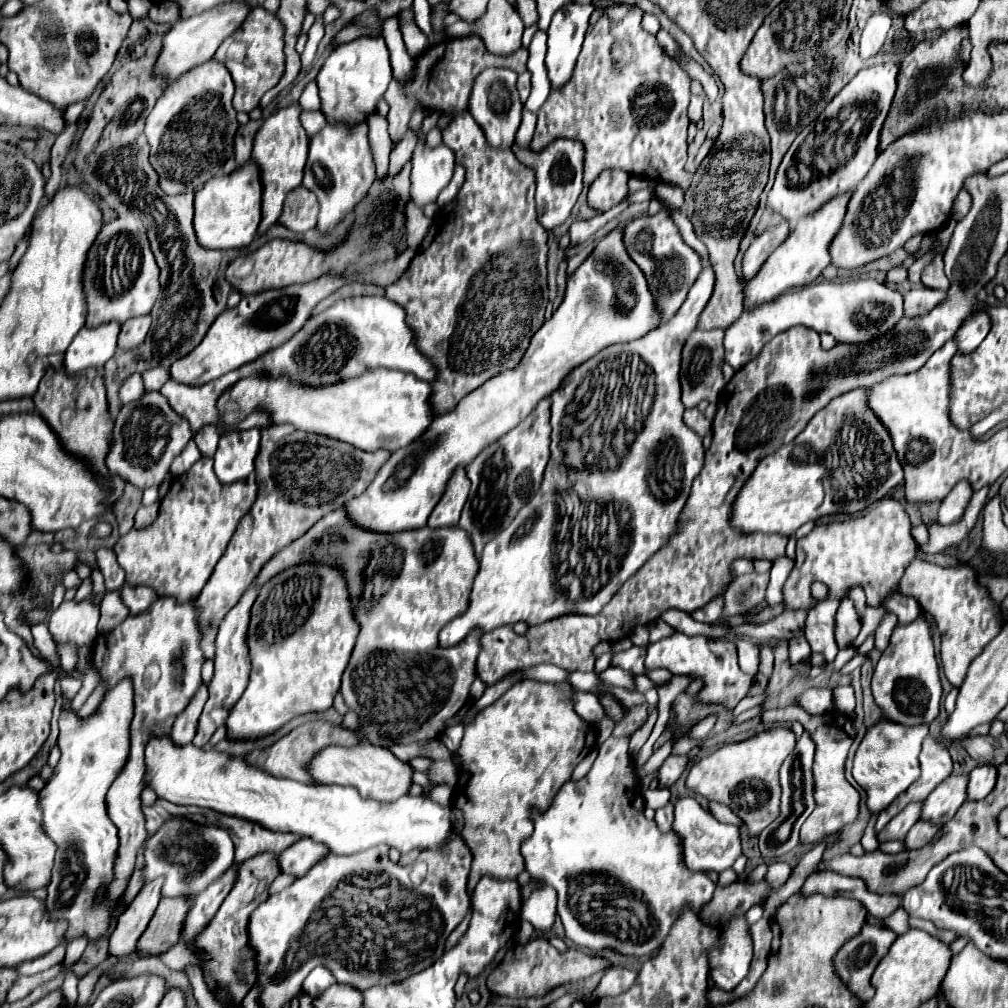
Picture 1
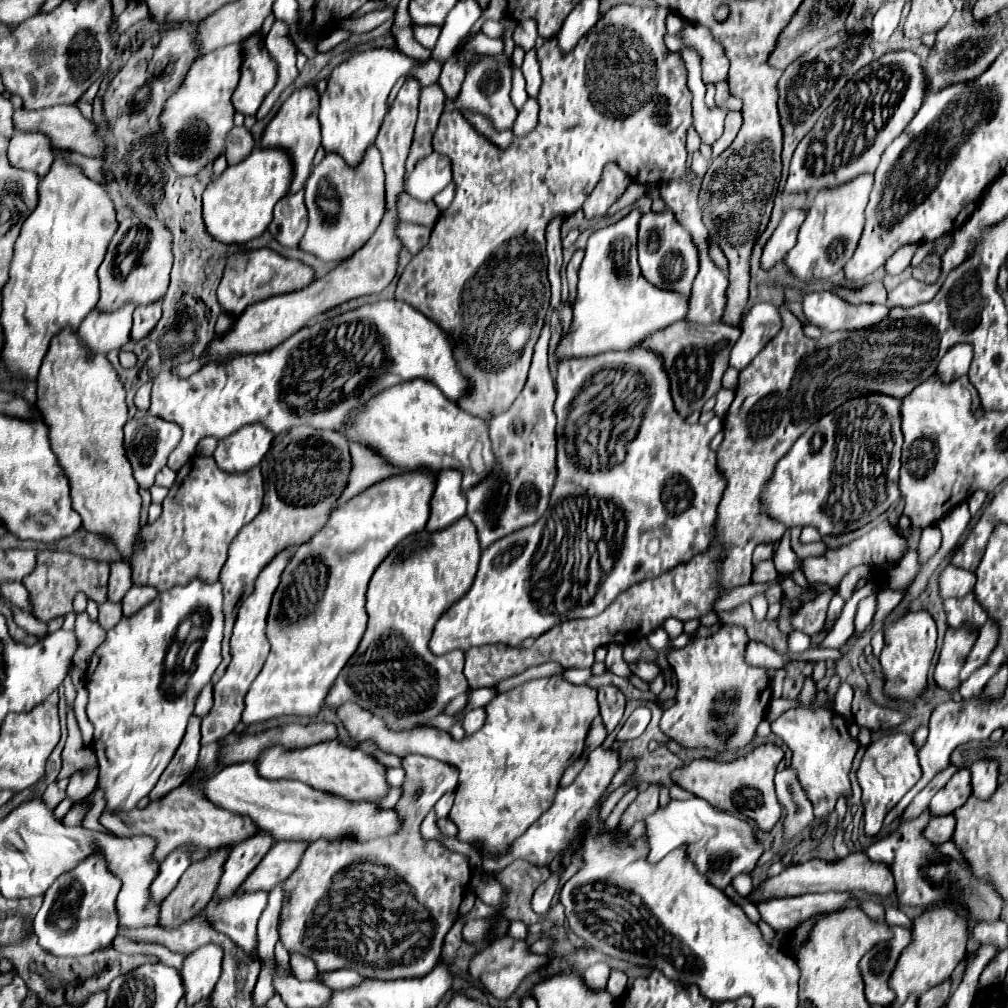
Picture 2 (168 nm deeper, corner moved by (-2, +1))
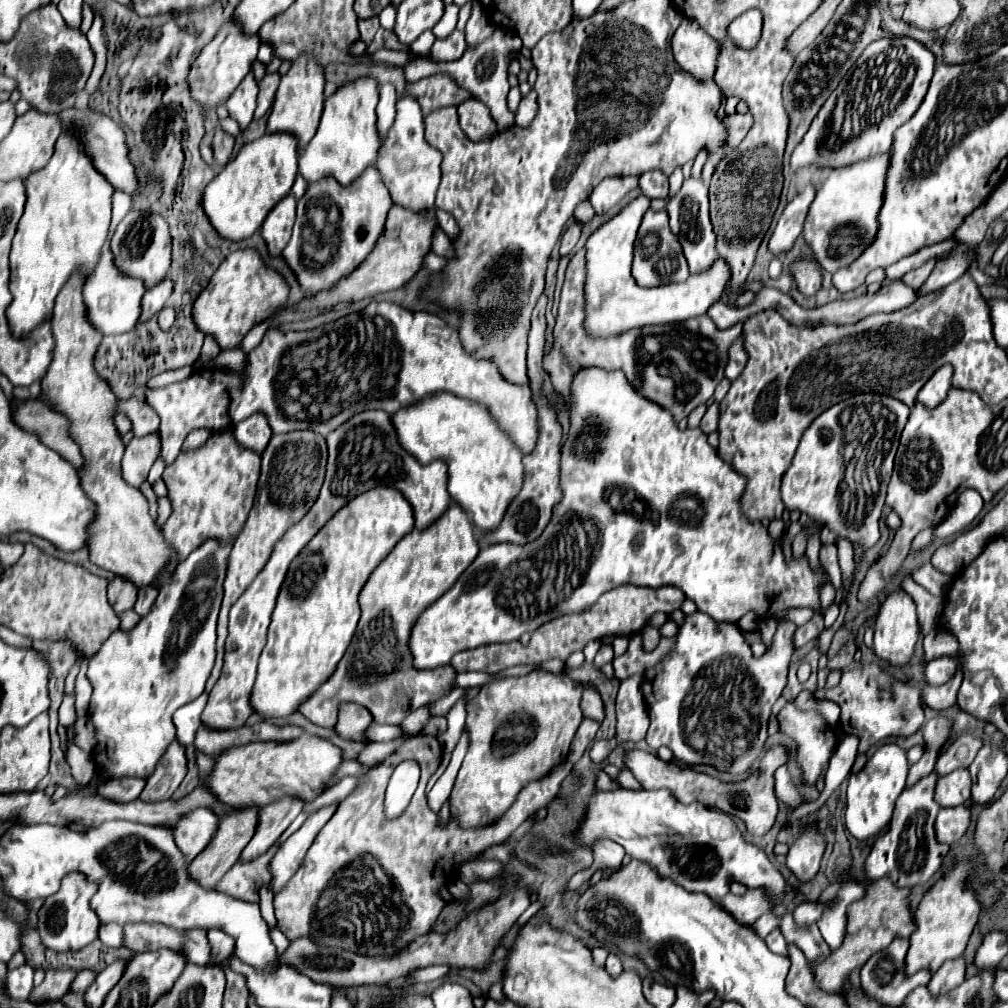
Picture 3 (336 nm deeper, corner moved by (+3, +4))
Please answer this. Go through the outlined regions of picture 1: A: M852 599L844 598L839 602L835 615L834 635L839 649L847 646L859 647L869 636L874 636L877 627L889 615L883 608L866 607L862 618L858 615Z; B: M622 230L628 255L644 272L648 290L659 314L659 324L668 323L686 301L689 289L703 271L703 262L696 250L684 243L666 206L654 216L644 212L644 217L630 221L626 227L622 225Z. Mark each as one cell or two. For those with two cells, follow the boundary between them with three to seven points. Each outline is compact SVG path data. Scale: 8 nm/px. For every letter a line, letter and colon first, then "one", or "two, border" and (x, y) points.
A: two, border (861, 618), (858, 634), (849, 643), (850, 645)
B: one

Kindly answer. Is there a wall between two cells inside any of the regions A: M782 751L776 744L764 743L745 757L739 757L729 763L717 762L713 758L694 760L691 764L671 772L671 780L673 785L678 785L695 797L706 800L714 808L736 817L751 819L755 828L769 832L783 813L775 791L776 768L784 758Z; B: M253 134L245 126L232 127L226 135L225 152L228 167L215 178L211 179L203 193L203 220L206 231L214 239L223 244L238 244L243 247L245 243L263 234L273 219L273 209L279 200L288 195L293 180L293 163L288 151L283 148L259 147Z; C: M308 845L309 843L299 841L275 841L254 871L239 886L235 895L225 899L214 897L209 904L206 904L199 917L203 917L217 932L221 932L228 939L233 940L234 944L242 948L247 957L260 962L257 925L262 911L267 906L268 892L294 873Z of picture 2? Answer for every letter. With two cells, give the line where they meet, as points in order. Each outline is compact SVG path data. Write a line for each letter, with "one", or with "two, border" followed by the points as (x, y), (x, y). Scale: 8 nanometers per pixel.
A: one
B: two, border (257, 145), (243, 159), (235, 164), (228, 165)
C: two, border (267, 892), (259, 890), (235, 894)

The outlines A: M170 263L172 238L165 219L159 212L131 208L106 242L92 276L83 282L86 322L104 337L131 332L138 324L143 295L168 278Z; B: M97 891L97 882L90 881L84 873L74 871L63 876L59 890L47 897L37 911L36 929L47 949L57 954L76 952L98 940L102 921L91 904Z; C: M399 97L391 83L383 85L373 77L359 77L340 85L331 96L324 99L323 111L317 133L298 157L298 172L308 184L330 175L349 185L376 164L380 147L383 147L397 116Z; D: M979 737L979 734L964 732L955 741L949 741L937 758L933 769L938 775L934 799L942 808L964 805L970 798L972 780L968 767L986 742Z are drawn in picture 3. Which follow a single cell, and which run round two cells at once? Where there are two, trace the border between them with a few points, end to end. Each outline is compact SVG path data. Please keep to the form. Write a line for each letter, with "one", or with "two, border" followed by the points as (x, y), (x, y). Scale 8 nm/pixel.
A: two, border (109, 241), (109, 252), (114, 265), (122, 273), (139, 279), (146, 289)
B: one
C: two, border (380, 85), (378, 87), (378, 100), (375, 107), (375, 128), (379, 147)
D: two, border (967, 768), (954, 768), (946, 774), (938, 776)

